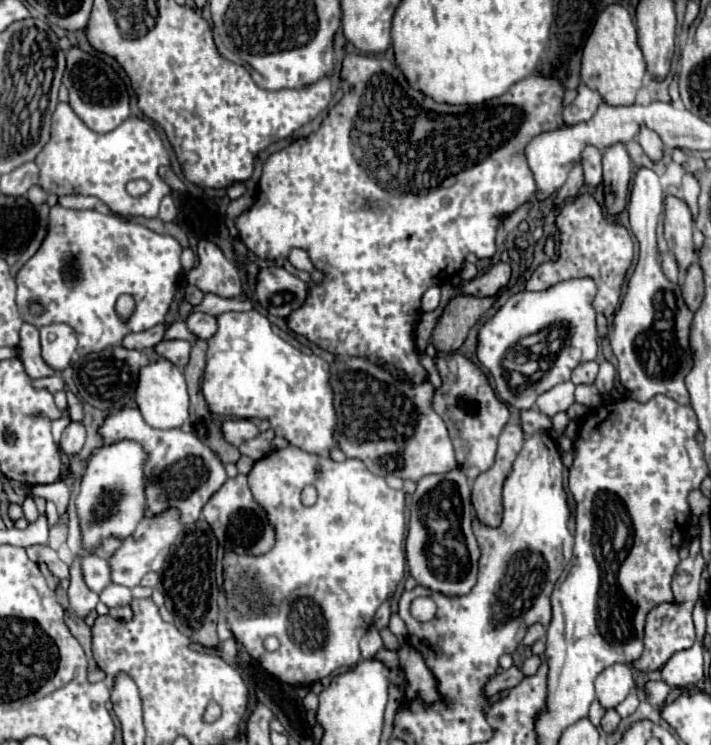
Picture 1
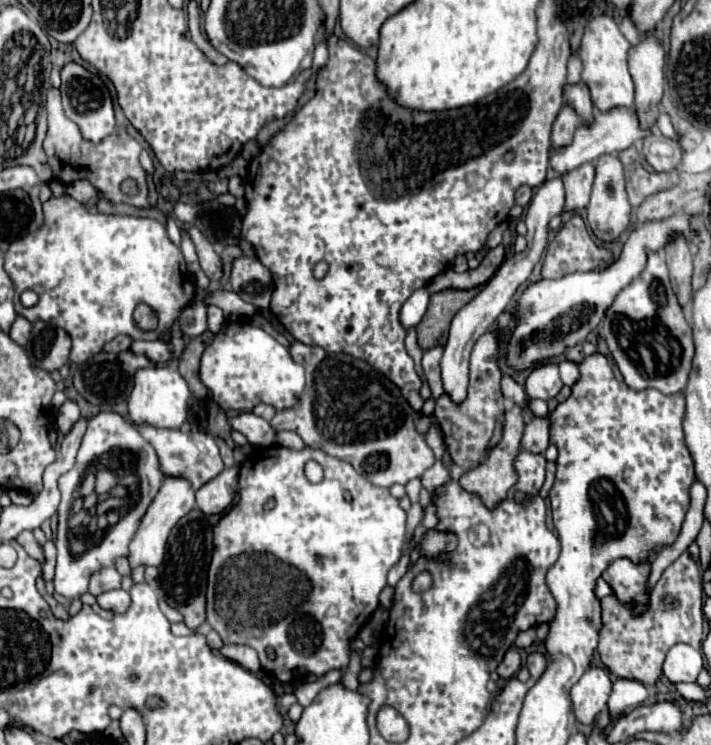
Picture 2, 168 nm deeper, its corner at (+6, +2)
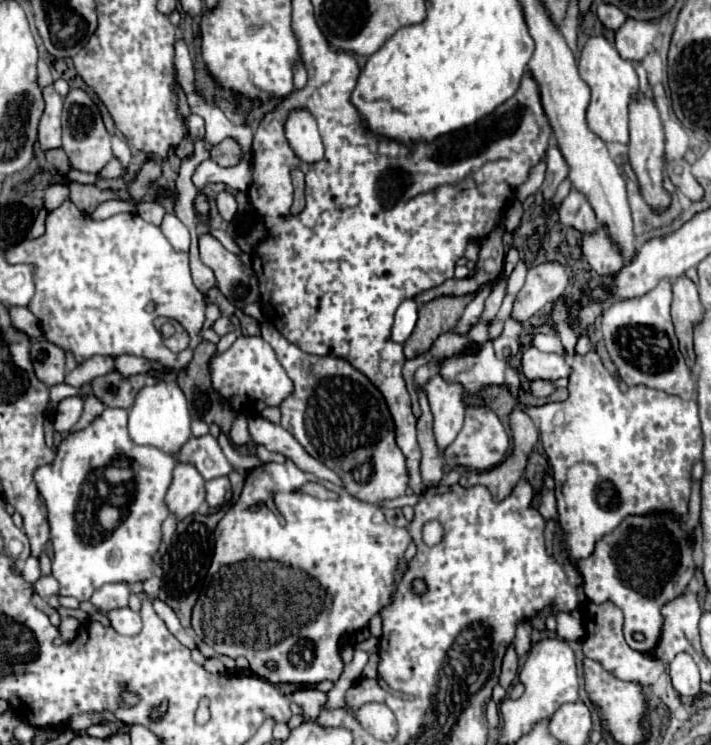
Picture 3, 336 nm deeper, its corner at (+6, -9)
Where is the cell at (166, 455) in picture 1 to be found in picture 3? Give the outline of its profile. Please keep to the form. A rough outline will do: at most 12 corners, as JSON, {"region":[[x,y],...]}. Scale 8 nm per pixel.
{"region":[[211,434],[191,438],[173,458],[193,464],[203,480],[233,468]]}

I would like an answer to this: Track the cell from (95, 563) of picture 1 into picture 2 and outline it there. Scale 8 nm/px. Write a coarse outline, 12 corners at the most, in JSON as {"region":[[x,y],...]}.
{"region":[[115,567],[91,575],[89,593],[101,595],[121,587]]}

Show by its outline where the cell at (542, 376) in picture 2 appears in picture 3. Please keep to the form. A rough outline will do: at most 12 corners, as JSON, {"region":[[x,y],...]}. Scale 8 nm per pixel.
{"region":[[525,350],[529,382],[555,382],[571,368],[557,354]]}

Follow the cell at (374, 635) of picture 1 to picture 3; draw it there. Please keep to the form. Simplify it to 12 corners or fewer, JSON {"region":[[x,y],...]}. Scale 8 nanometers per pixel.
{"region":[[315,688],[293,692],[295,704],[315,720],[327,704],[327,694]]}

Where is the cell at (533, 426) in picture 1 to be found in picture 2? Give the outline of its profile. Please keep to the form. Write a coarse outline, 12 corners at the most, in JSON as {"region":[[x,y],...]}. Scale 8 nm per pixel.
{"region":[[549,421],[527,423],[521,447],[543,453],[549,445]]}

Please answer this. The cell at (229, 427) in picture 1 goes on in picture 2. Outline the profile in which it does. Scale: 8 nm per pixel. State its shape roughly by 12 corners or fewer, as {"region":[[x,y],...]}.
{"region":[[239,413],[231,427],[241,431],[249,443],[269,447],[275,429],[255,413]]}

